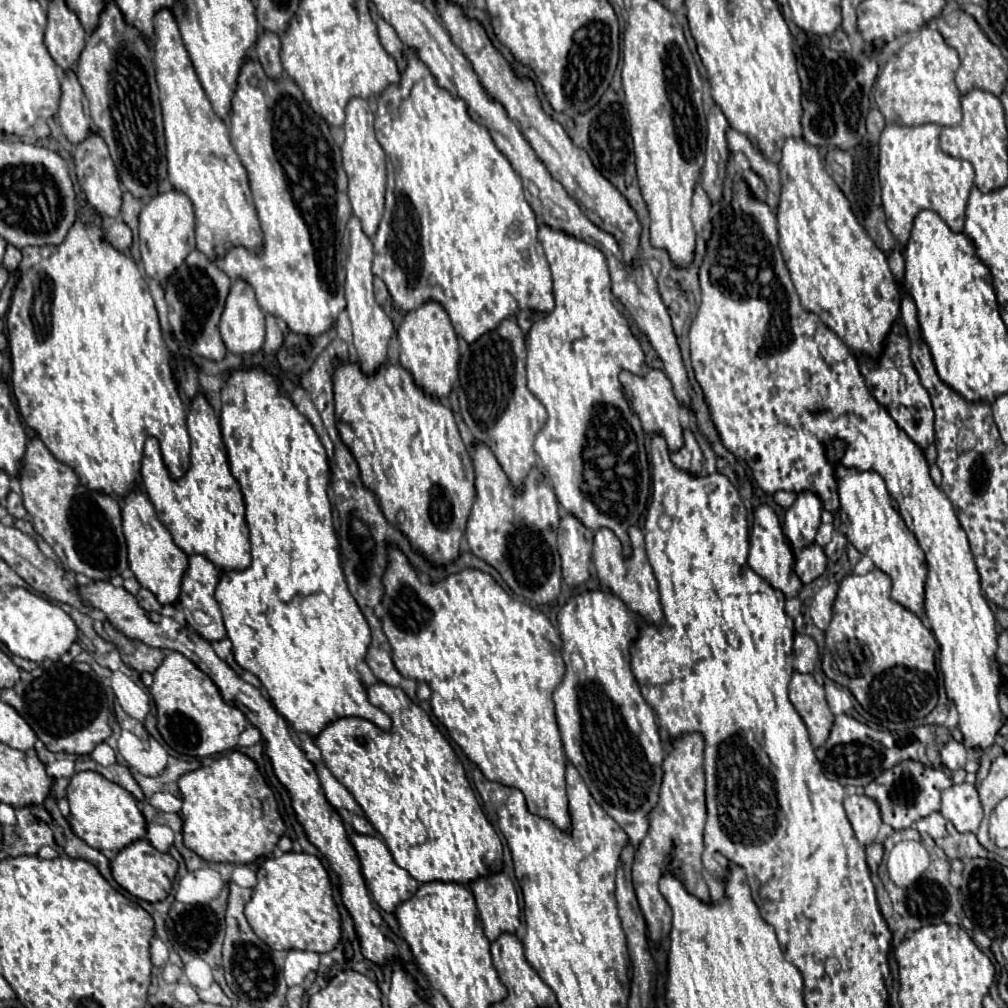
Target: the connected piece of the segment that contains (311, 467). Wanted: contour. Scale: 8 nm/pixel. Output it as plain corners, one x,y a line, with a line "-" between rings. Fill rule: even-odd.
250,366
246,370
234,370
230,372
226,386
220,392
220,400
222,400
222,412
220,412
220,430
222,430
222,440
226,444
226,452
228,452
228,462
230,462
230,470
232,476
238,480
242,494
244,494
244,504
246,504
246,522
248,522
249,540
252,542
252,564
246,570
224,570
220,572
220,582
216,586
216,600
220,604
222,616
224,616
224,626
228,632
228,638
232,640
232,650
234,650
234,658
236,662
252,672
254,676
260,678
260,682
264,684
264,688
270,694
270,700
274,704
274,708
292,724
292,728
296,732
306,732
310,736
316,736
324,726
328,726
330,722
338,720
340,716
360,716
366,718
370,722
374,722
378,728
388,730
392,726
392,720
388,718
388,714
384,714
380,708
372,706
368,702
368,696
364,692
364,684
360,682
360,674
356,670
356,664
364,660
368,644
370,644
370,628
368,622
364,618
364,614
360,612
356,600
352,598
346,580
344,580
344,572
340,566
340,552
338,552
338,538
332,526
332,504
328,498
328,482
330,482
330,466
328,466
328,458
326,458
326,450
316,434
316,430
312,428
312,424
308,422
308,418
304,414
298,412
298,408
294,406
294,402
288,396
280,394
280,382
276,376
268,374
266,370
258,368
258,366

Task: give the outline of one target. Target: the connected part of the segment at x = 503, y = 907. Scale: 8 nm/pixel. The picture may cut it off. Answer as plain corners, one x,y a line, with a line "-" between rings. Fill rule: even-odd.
506,872
480,876
470,882
486,938
492,942
502,932
516,932
520,926
520,906
512,880

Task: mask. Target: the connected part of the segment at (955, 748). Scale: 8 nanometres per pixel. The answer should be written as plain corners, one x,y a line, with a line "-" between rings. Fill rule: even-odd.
950,740
944,748
942,748
942,764
948,766
950,770
958,770
966,764
966,756
968,756
968,748
956,740

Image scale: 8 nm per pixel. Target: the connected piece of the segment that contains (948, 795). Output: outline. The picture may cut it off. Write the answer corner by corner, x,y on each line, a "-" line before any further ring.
954,784
942,796
940,814
950,820
958,832
978,832
982,820
982,806
974,784

